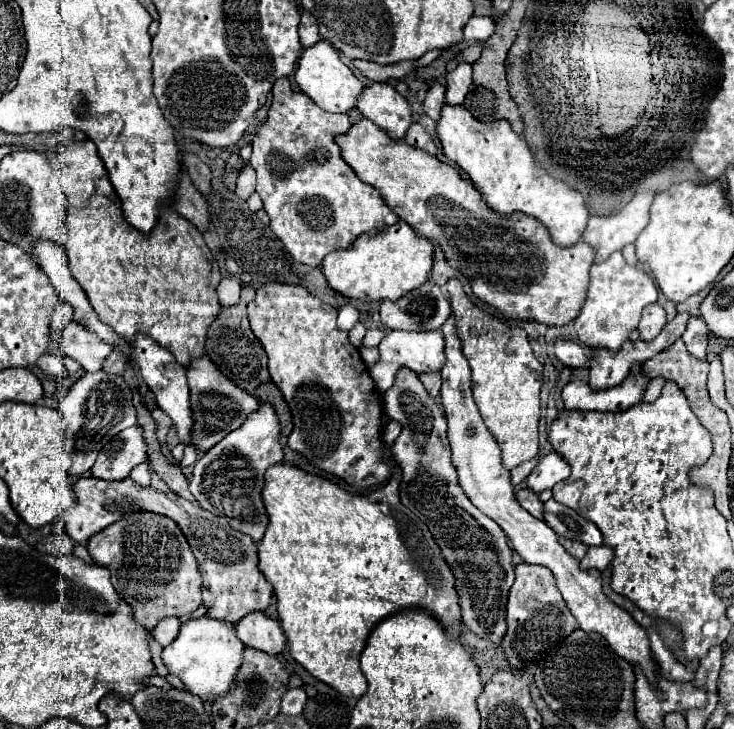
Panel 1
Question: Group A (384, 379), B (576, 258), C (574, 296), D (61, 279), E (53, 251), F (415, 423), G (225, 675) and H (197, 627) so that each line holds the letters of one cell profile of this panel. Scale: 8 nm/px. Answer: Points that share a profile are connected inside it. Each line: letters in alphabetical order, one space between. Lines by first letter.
A
B C
D E
F
G H

